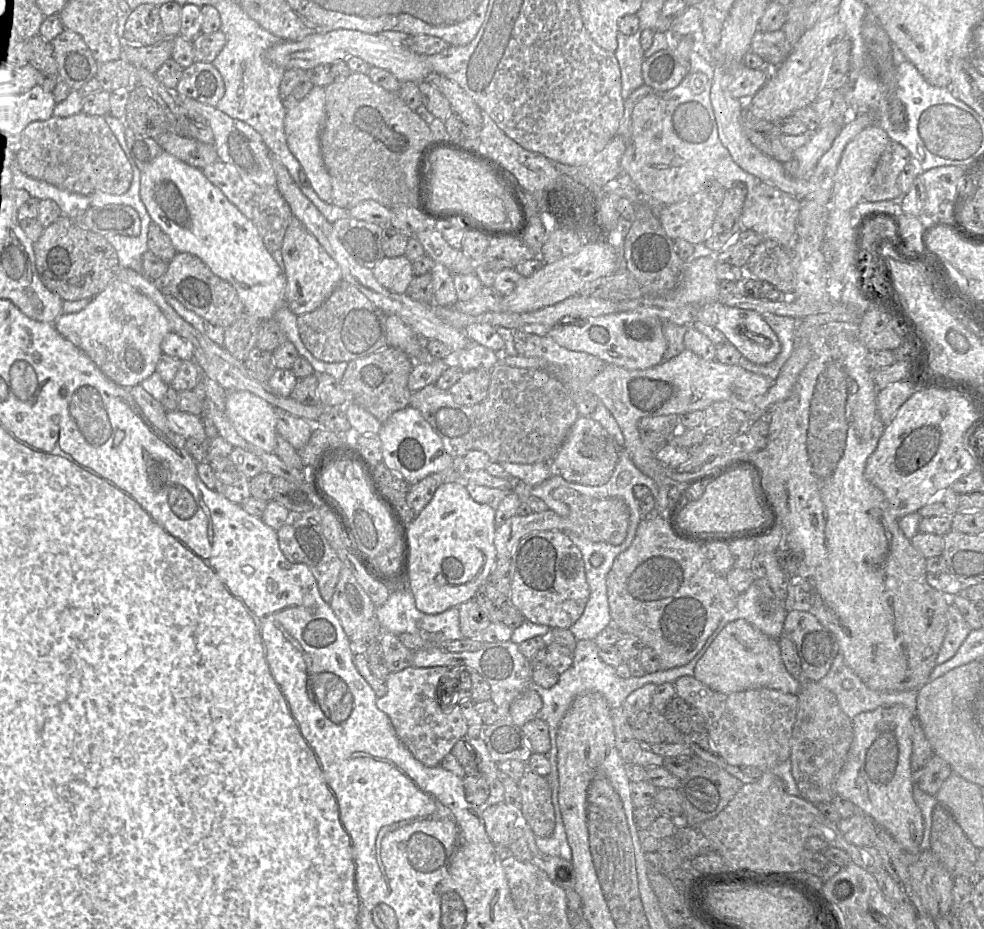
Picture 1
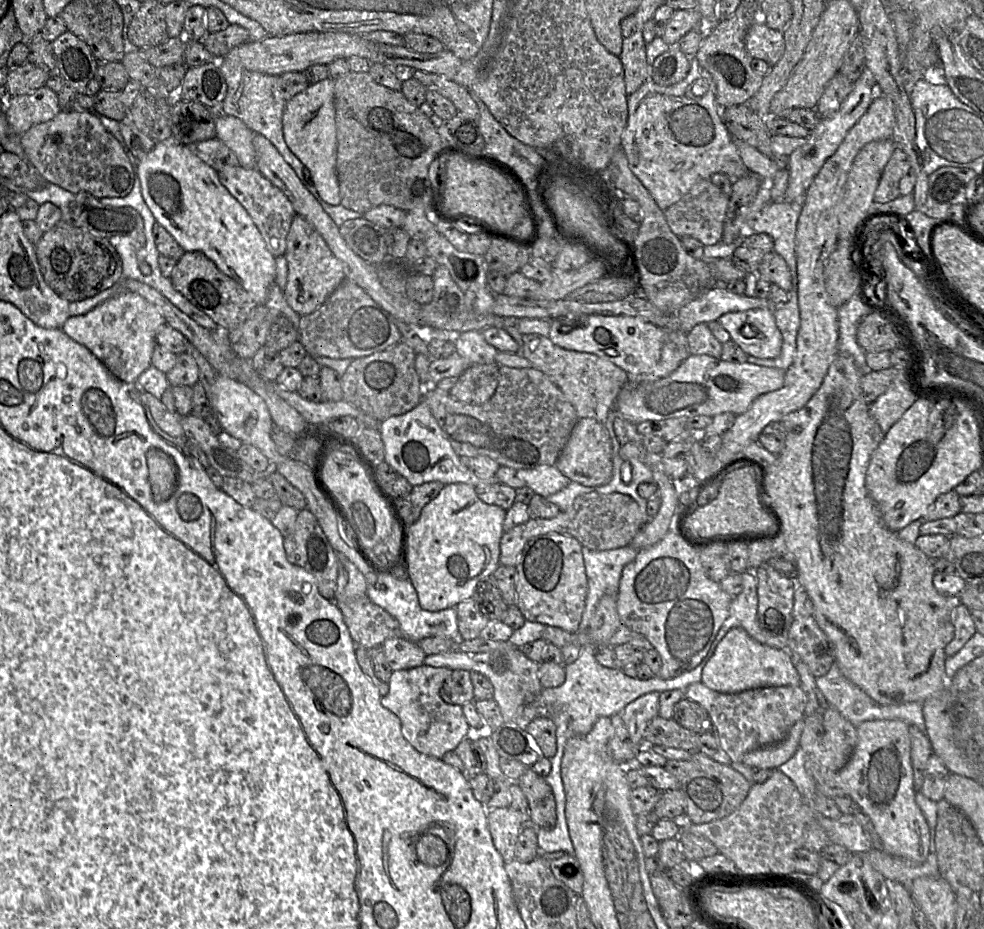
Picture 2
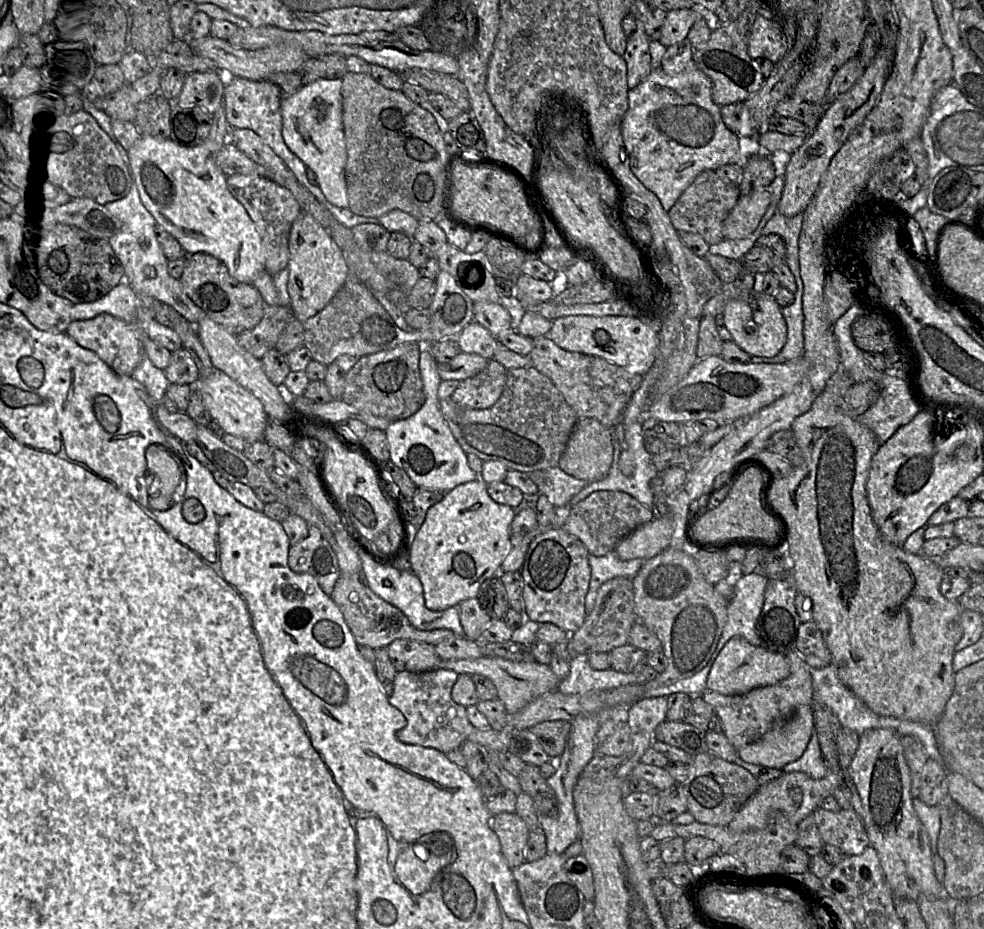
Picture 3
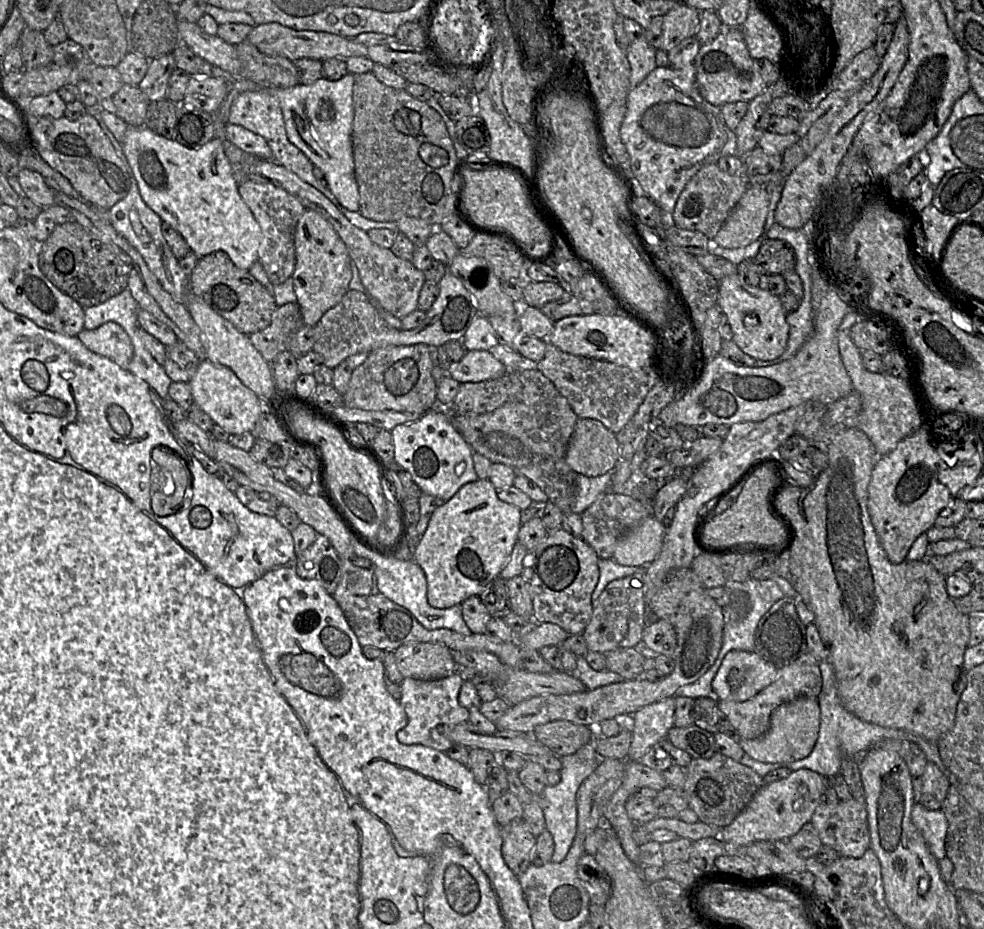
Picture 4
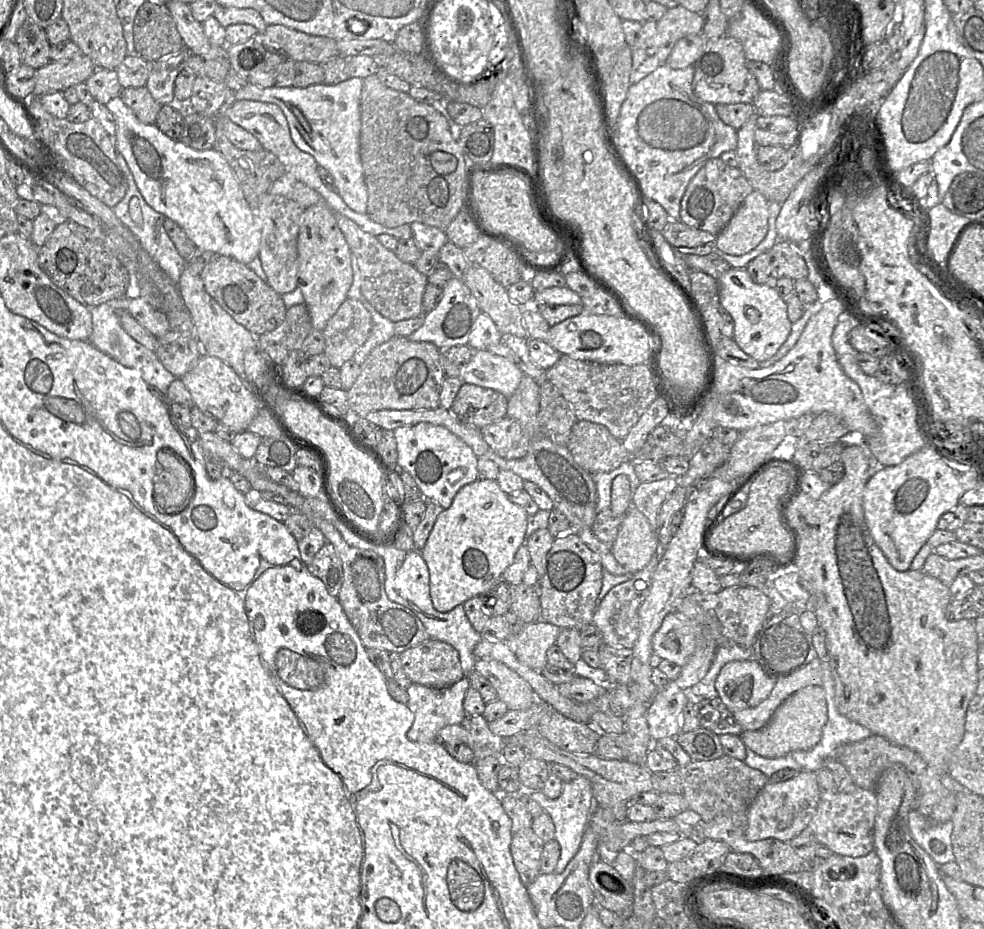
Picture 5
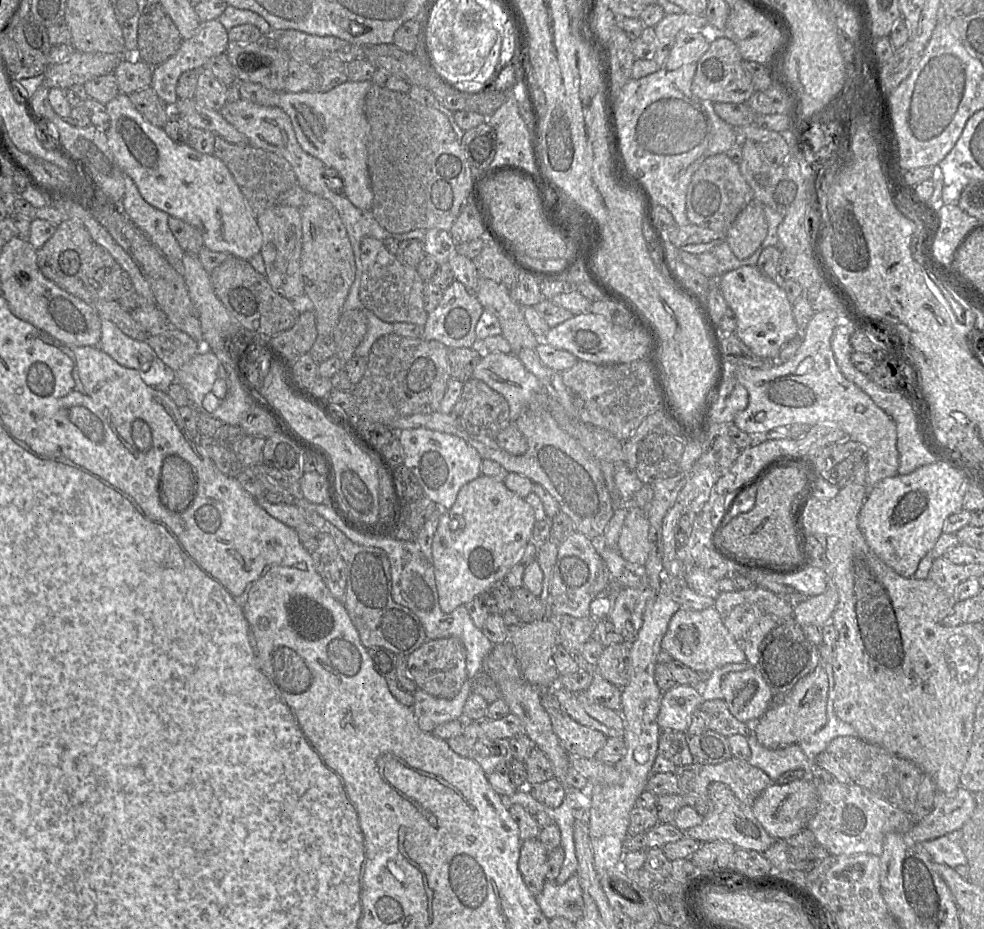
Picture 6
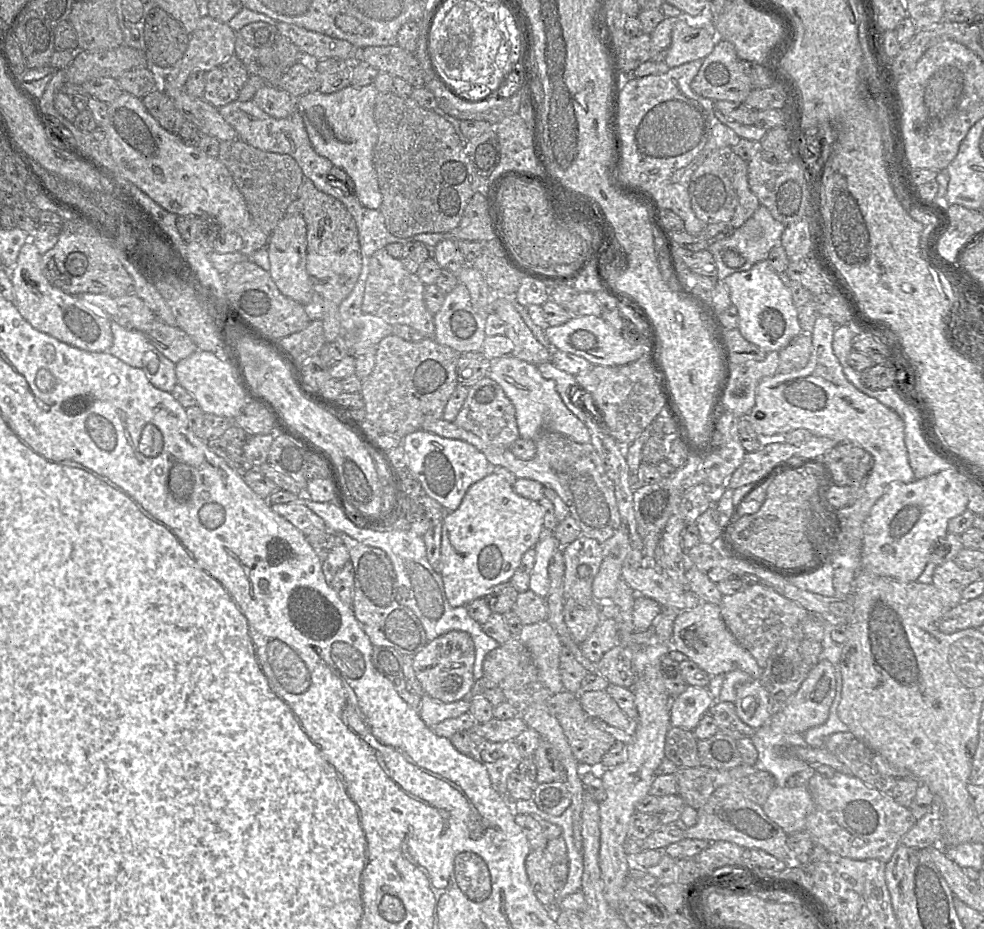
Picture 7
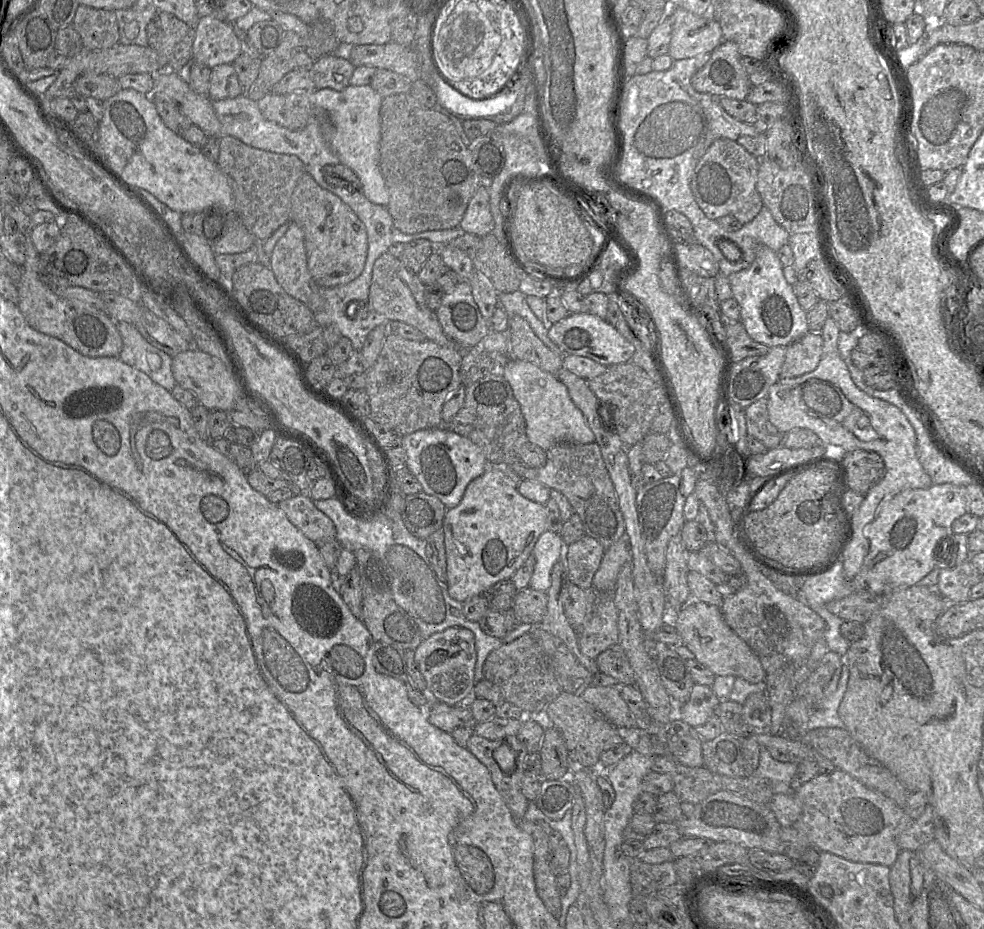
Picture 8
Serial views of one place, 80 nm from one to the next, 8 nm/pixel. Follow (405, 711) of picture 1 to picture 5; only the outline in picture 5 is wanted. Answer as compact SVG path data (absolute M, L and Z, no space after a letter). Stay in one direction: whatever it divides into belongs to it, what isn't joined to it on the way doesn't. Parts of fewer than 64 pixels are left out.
M467 677L447 688L436 689L421 684L412 683L407 688L409 696L407 707L414 714L414 721L407 732L407 739L417 743L434 743L438 740L439 731L450 725L459 724L467 714L463 708L463 701L470 682Z

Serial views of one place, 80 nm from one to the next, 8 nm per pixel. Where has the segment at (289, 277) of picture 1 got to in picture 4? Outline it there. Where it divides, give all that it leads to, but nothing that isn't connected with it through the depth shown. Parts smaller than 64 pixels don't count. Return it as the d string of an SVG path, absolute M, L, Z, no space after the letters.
M308 209L295 231L296 265L292 275L297 303L305 325L314 327L323 314L337 305L349 290L352 277L347 248L333 226L318 212Z

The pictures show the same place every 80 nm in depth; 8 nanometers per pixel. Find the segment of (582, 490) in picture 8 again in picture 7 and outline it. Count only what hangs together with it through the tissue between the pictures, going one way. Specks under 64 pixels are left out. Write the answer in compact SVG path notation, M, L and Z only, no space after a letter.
M443 418L424 423L421 429L446 438L463 440L481 451L492 465L506 468L517 478L532 479L553 489L568 506L570 515L579 524L582 534L599 543L613 536L622 525L613 482L607 476L601 458L591 443L578 443L552 430L542 430L534 440L535 456L531 460L522 460L513 455L509 448L486 443L473 433Z

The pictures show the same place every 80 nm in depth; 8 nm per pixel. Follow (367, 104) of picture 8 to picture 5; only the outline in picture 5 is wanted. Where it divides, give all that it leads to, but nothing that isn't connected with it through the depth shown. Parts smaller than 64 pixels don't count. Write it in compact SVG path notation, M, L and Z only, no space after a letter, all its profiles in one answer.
M349 77L335 85L325 83L300 88L263 88L248 83L235 92L239 100L273 103L283 111L289 125L292 140L302 151L311 154L334 179L335 192L346 205L359 214L366 214L367 187L360 158L361 114L360 98L363 78Z

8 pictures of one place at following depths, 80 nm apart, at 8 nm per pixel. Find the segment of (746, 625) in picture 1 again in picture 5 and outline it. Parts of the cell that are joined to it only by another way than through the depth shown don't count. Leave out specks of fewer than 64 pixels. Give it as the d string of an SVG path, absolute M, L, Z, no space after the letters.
M754 659L727 663L715 683L719 698L732 713L756 707L774 686L775 680Z

